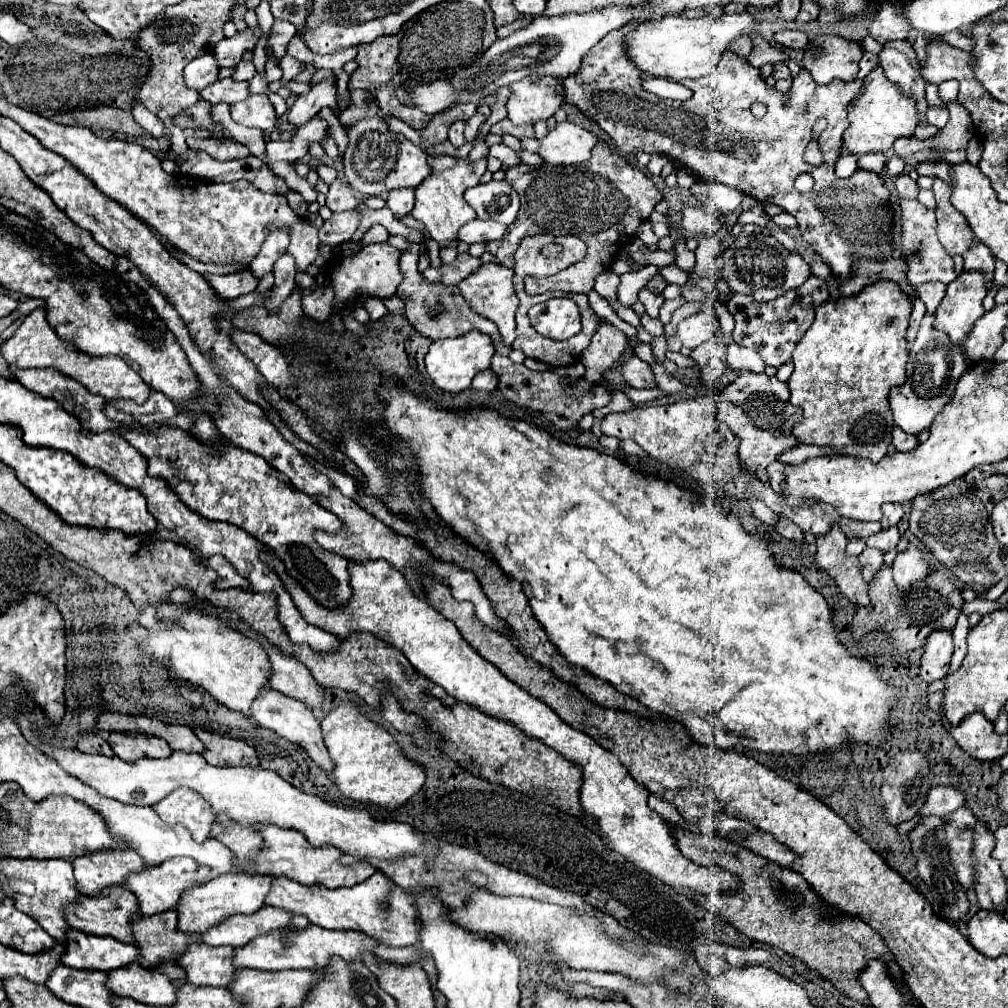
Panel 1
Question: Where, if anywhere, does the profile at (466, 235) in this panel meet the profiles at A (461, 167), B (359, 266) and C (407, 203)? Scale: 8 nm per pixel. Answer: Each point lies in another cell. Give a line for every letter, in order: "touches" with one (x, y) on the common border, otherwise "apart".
A: touches (463, 225)
B: apart
C: apart

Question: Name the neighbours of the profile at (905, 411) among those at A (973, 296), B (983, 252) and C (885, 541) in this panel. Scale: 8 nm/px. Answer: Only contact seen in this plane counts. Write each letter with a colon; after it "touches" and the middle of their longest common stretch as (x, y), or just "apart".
A: touches (943, 332)
B: apart
C: apart

